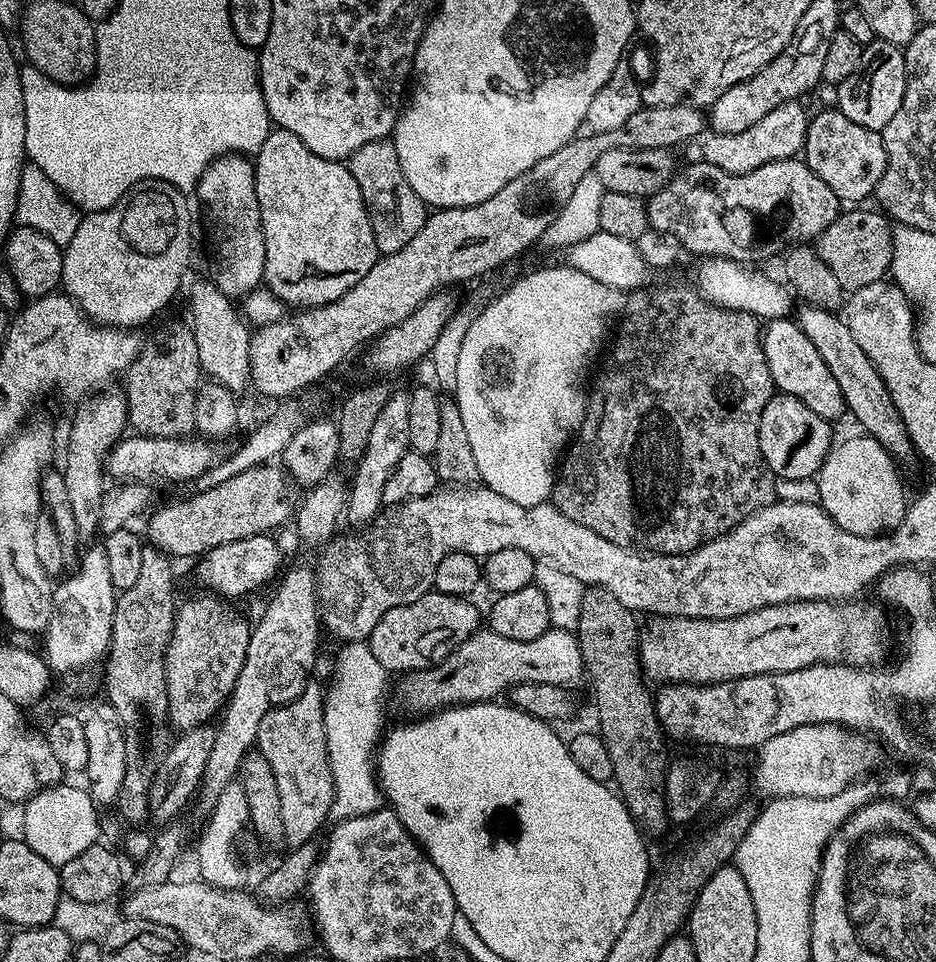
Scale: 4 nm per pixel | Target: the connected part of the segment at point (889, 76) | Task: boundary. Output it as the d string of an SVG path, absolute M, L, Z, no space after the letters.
M874 39L864 45L865 61L846 82L836 89L835 107L850 122L858 122L858 126L866 126L870 130L880 132L898 114L898 106L902 106L902 98L906 94L906 66L904 65L904 50L899 44L891 44L885 40Z

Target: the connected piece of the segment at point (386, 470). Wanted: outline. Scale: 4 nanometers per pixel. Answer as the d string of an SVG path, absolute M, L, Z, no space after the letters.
M393 391L389 401L382 407L381 413L371 427L369 441L365 452L355 465L356 477L350 480L348 502L346 505L346 520L353 524L353 529L360 530L371 524L372 519L380 515L384 499L382 490L386 490L386 482L390 474L398 466L398 462L410 450L410 410L408 409L408 392Z

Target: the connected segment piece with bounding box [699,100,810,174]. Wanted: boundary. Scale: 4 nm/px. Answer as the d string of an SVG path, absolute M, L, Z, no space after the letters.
M791 100L782 106L777 106L776 109L770 110L770 114L766 114L766 118L754 122L754 126L749 126L738 134L718 134L709 131L699 141L699 144L701 143L699 159L710 166L718 166L718 170L726 170L730 174L746 174L758 170L758 166L766 166L766 162L793 159L804 147L810 119L810 112L807 112L802 105L800 100Z

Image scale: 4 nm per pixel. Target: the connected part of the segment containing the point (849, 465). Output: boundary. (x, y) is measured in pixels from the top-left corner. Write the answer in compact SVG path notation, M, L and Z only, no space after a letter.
M867 434L852 436L849 440L833 443L828 457L818 473L820 485L820 507L842 530L859 536L879 537L879 532L891 533L899 528L906 515L904 484L900 481L900 472L896 469L897 461L876 439Z

